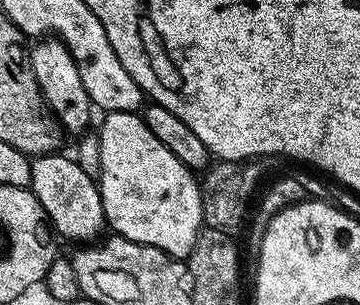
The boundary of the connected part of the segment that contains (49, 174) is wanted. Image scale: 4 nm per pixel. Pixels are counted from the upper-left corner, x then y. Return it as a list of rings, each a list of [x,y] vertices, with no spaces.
[[[62,155],[39,156],[33,161],[30,188],[45,210],[51,229],[61,239],[63,236],[66,240],[82,240],[78,242],[97,241],[103,235],[102,228],[105,229],[107,223],[95,177],[84,174],[77,159],[70,157],[69,160]]]

